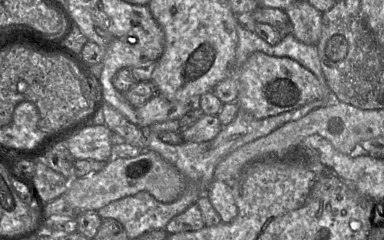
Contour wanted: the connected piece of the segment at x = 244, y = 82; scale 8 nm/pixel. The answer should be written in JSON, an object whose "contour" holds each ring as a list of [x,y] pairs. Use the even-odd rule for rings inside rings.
{"contour":[[[260,51],[251,53],[234,75],[238,82],[236,102],[239,108],[258,119],[294,110],[310,101],[328,98],[330,94],[327,84],[322,84],[297,61],[289,57],[269,56]]]}

